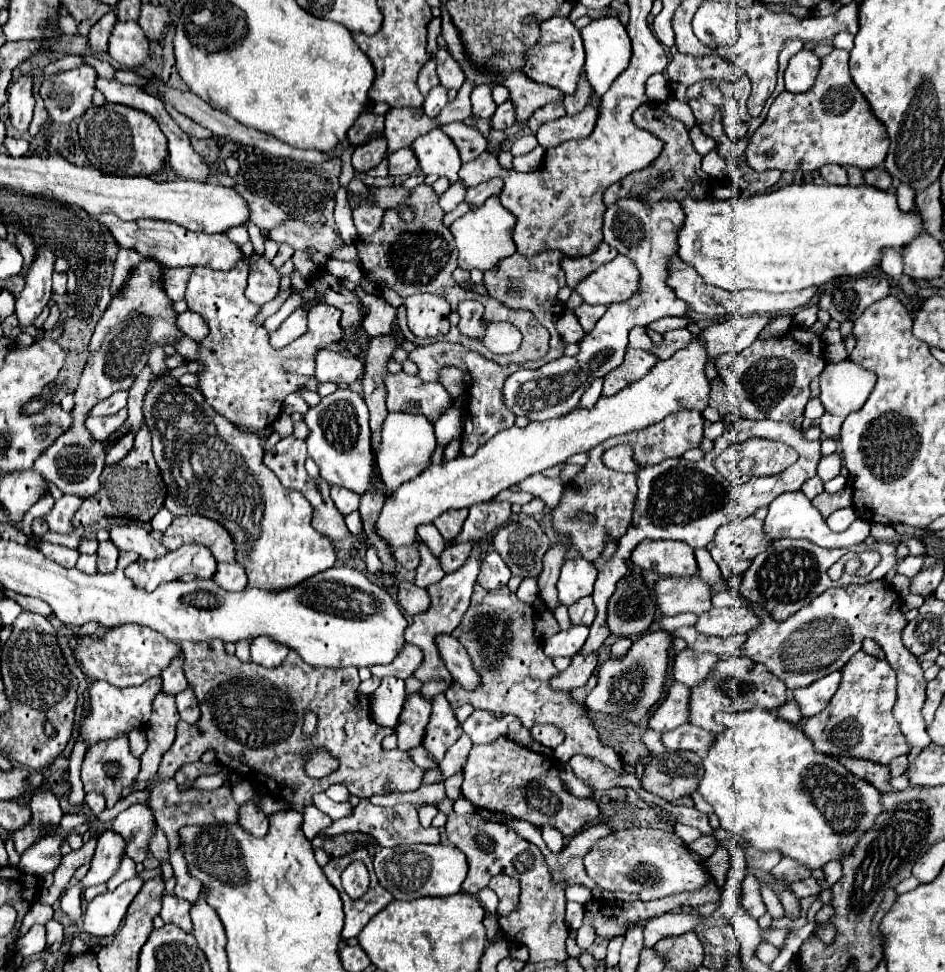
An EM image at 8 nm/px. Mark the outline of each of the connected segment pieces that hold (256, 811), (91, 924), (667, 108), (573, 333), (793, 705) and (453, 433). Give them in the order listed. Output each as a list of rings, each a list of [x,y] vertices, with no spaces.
[[[255,802],[241,804],[241,816],[237,816],[237,824],[251,836],[265,836],[269,830],[269,820]]]
[[[135,876],[127,882],[123,882],[117,890],[99,894],[93,902],[87,904],[81,930],[93,934],[95,938],[113,936],[117,932],[117,928],[121,926],[121,922],[127,914],[127,908],[131,904],[131,900],[137,896],[137,892],[141,890],[141,886],[143,886],[143,880]]]
[[[670,97],[666,103],[659,103],[659,108],[672,118],[681,120],[688,130],[696,124],[693,112],[689,105],[684,102],[681,103],[676,98]]]
[[[565,310],[563,316],[557,320],[557,330],[561,332],[561,338],[567,342],[567,344],[575,344],[580,342],[585,336],[585,332],[579,323],[579,318],[575,316],[573,310]]]
[[[789,700],[789,704],[781,706],[781,708],[777,710],[777,716],[779,716],[779,718],[785,718],[785,720],[791,722],[791,724],[799,724],[799,720],[803,718],[795,700]]]
[[[453,406],[451,410],[447,410],[441,420],[435,424],[435,437],[437,441],[437,447],[433,452],[433,460],[431,464],[435,462],[441,462],[444,457],[444,449],[453,438],[459,438],[461,436],[461,420],[463,420],[463,412],[459,406]]]

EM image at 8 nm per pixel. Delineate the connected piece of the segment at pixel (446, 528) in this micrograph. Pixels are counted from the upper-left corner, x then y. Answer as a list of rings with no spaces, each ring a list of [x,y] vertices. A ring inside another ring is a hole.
[[[467,508],[449,510],[449,512],[441,514],[433,524],[439,528],[439,532],[445,538],[445,542],[449,542],[449,540],[453,540],[459,534],[465,518],[467,518]]]

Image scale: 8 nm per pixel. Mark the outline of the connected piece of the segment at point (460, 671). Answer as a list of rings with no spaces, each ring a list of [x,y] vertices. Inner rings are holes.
[[[449,634],[449,636],[437,638],[437,648],[439,648],[441,658],[443,658],[447,670],[451,672],[453,680],[457,680],[463,688],[473,690],[479,684],[479,676],[473,670],[473,664],[469,660],[469,654],[463,648],[463,644],[455,636]]]

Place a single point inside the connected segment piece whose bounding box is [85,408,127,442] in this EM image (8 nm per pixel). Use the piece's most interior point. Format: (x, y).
(101, 428)

